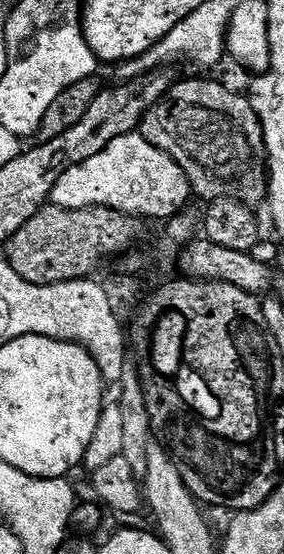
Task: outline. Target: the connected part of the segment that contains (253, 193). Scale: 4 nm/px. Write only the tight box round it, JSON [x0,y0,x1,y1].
[140,78,266,203]

